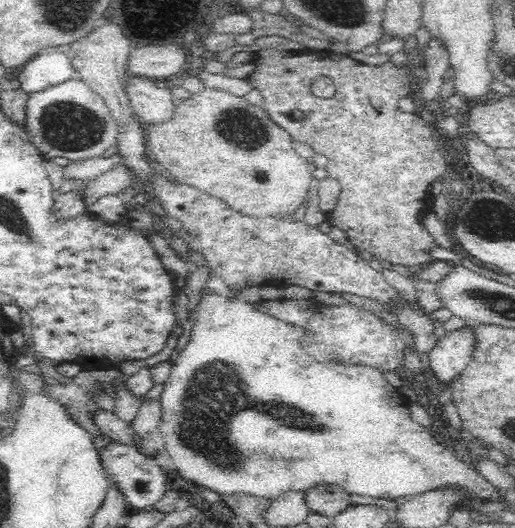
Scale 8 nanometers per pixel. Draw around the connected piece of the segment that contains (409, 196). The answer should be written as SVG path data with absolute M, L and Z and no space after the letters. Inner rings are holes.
M268 49L255 53L255 58L250 61L256 65L253 73L249 75L250 80L252 80L253 87L257 88L261 92L261 95L263 96L262 104L264 105L265 110L270 114L270 117L278 125L281 125L288 133L291 133L294 140L305 142L313 147L315 153L325 155L328 158L328 163L326 165L328 176L336 179L336 181L341 185L341 192L339 194L337 206L333 211L326 215L326 221L342 229L354 245L372 253L373 259L376 259L378 262L386 260L390 264L401 264L408 267L426 267L430 262L434 261L432 259L432 249L438 247L438 243L436 243L436 239L430 235L428 229L424 224L422 224L422 219L424 219L433 208L433 198L430 195L430 185L432 185L432 181L435 181L438 176L443 176L447 168L447 161L445 160L446 154L436 142L437 129L435 129L434 124L429 122L429 117L404 112L398 108L397 104L398 100L407 96L408 93L418 93L417 87L413 82L412 74L416 69L424 69L426 58L427 55L425 55L425 52L423 57L419 56L418 52L411 53L408 56L408 59L398 67L398 65L394 65L394 63L389 61L379 65L361 64L347 55L335 54L333 51L326 50L280 52L274 49ZM321 76L332 78L335 85L335 93L333 97L319 98L310 92L310 85L313 84L313 80L316 80L317 77ZM286 79L292 79L292 91L290 91L290 85L286 83Z

